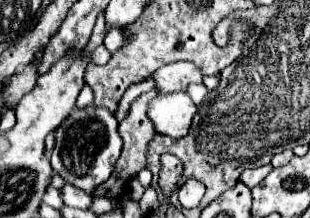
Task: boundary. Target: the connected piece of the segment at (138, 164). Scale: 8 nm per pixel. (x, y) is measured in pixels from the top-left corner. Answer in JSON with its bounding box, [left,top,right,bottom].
[99,89,159,197]

